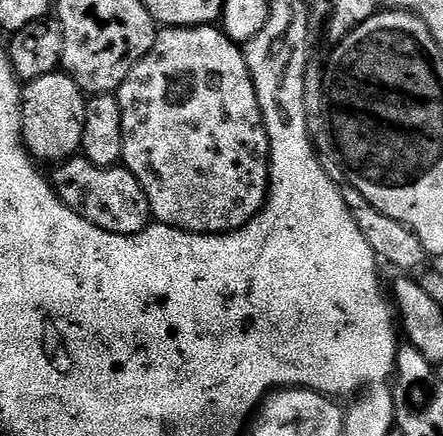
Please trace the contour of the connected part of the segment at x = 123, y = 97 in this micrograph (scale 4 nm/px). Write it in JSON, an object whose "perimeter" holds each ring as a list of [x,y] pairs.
{"perimeter":[[[220,26],[165,27],[158,34],[153,48],[133,66],[115,94],[119,101],[119,113],[123,113],[121,163],[133,174],[135,181],[143,185],[143,193],[147,193],[150,216],[156,222],[178,227],[180,231],[192,231],[195,235],[224,235],[226,231],[239,230],[257,216],[265,203],[266,195],[269,194],[269,138],[244,50],[230,40]]]}

